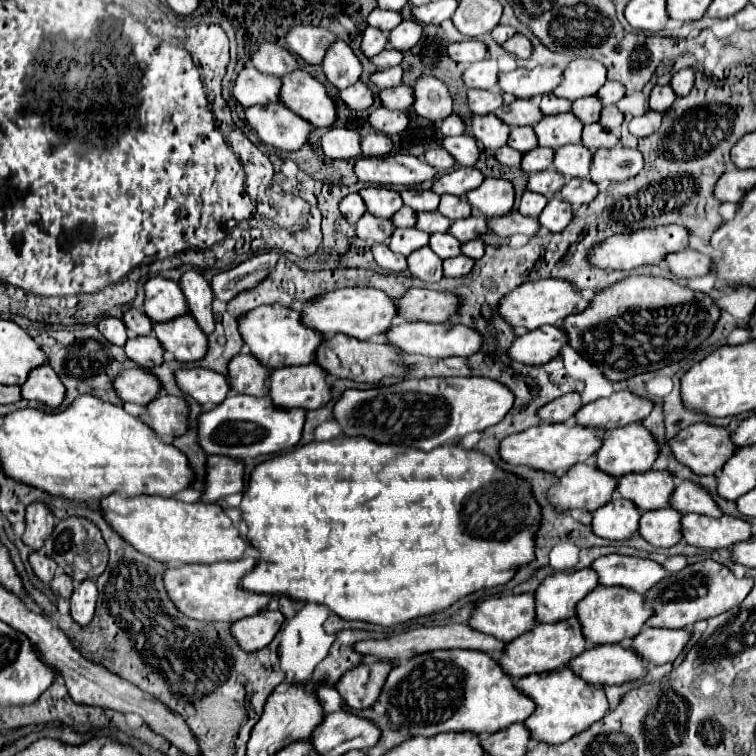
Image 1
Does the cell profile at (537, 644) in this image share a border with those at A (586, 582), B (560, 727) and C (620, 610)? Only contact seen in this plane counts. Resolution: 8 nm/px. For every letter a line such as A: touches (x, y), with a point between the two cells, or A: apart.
A: touches (556, 620)
B: touches (541, 672)
C: touches (582, 629)

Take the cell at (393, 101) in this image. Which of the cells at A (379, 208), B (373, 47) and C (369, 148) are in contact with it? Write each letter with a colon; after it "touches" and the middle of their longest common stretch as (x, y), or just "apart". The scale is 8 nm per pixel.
A: apart
B: apart
C: apart

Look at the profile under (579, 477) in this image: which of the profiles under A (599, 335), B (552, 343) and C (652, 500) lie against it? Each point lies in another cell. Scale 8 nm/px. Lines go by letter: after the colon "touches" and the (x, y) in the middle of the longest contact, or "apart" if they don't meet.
A: apart
B: apart
C: touches (616, 486)

